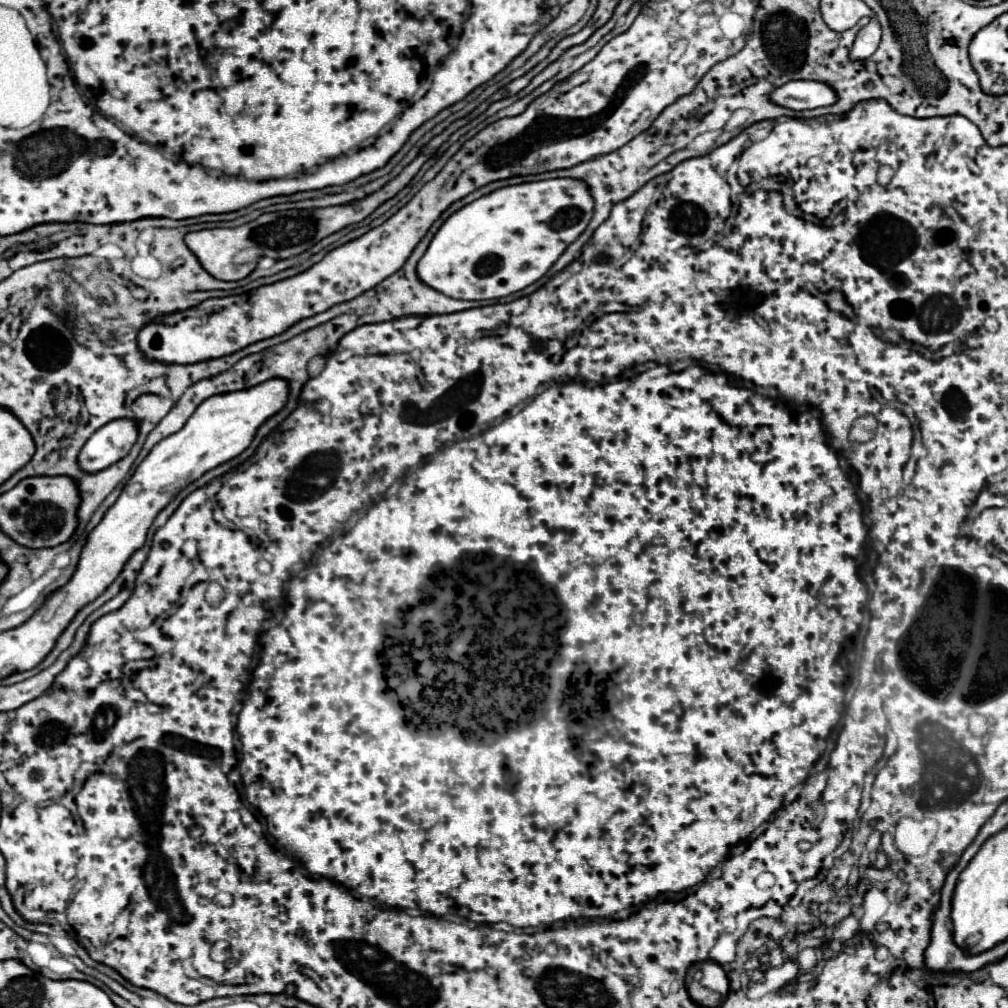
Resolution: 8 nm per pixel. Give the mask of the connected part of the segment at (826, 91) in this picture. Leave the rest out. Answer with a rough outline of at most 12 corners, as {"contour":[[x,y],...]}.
{"contour":[[793,80],[771,92],[791,110],[831,106],[839,98],[823,82]]}

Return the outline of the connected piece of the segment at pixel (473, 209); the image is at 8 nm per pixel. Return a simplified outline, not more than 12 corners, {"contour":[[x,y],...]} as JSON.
{"contour":[[575,178],[451,214],[417,264],[459,300],[539,280],[587,228]]}

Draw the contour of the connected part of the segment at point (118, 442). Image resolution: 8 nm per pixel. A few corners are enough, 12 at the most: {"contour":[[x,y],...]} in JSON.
{"contour":[[113,420],[83,446],[79,464],[99,472],[125,458],[135,420]]}

